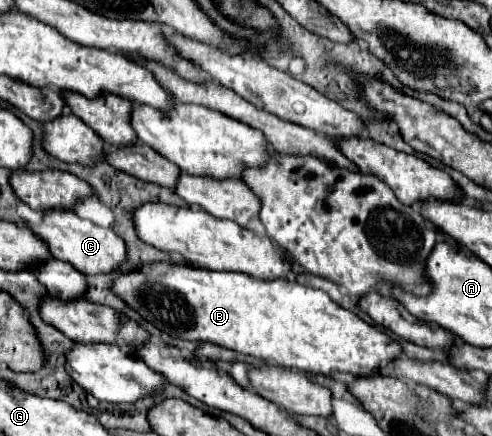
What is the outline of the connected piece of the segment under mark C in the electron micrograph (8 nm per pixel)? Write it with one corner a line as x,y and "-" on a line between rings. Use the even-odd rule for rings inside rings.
52,208
50,212
46,210
46,212
42,212
40,224
26,222
26,226
42,242
46,242
46,246
48,246
48,250
54,258
70,262
82,274
112,272
124,262
124,256
126,256
124,240
110,228
102,228
102,226
96,226
94,222
90,222
90,220
78,218
72,210
64,210
64,208

